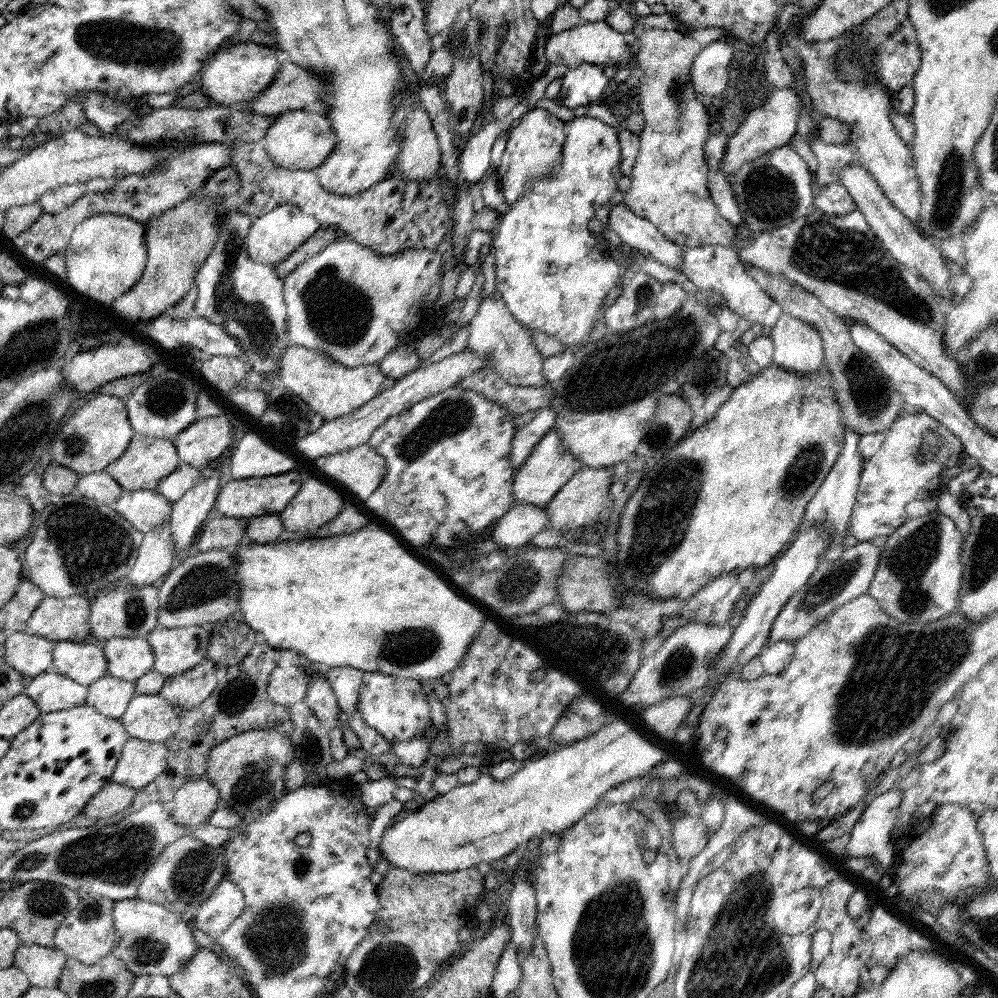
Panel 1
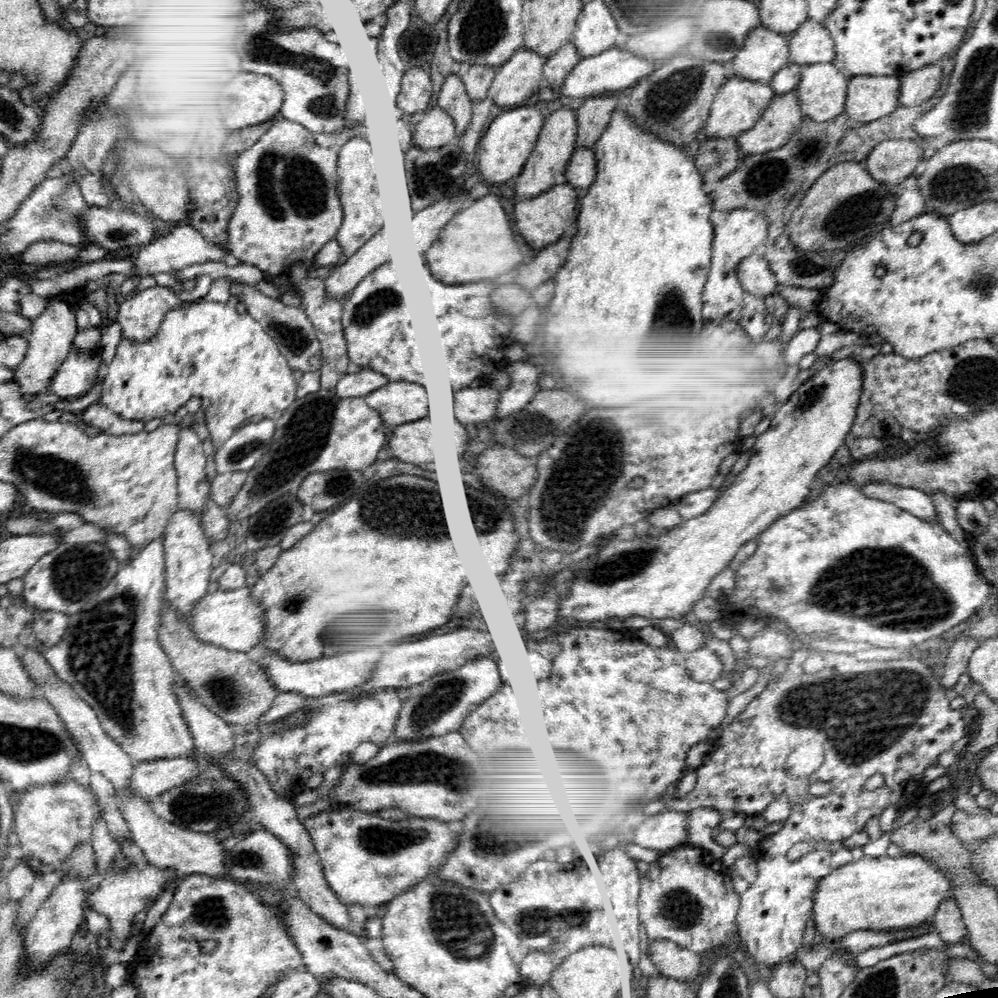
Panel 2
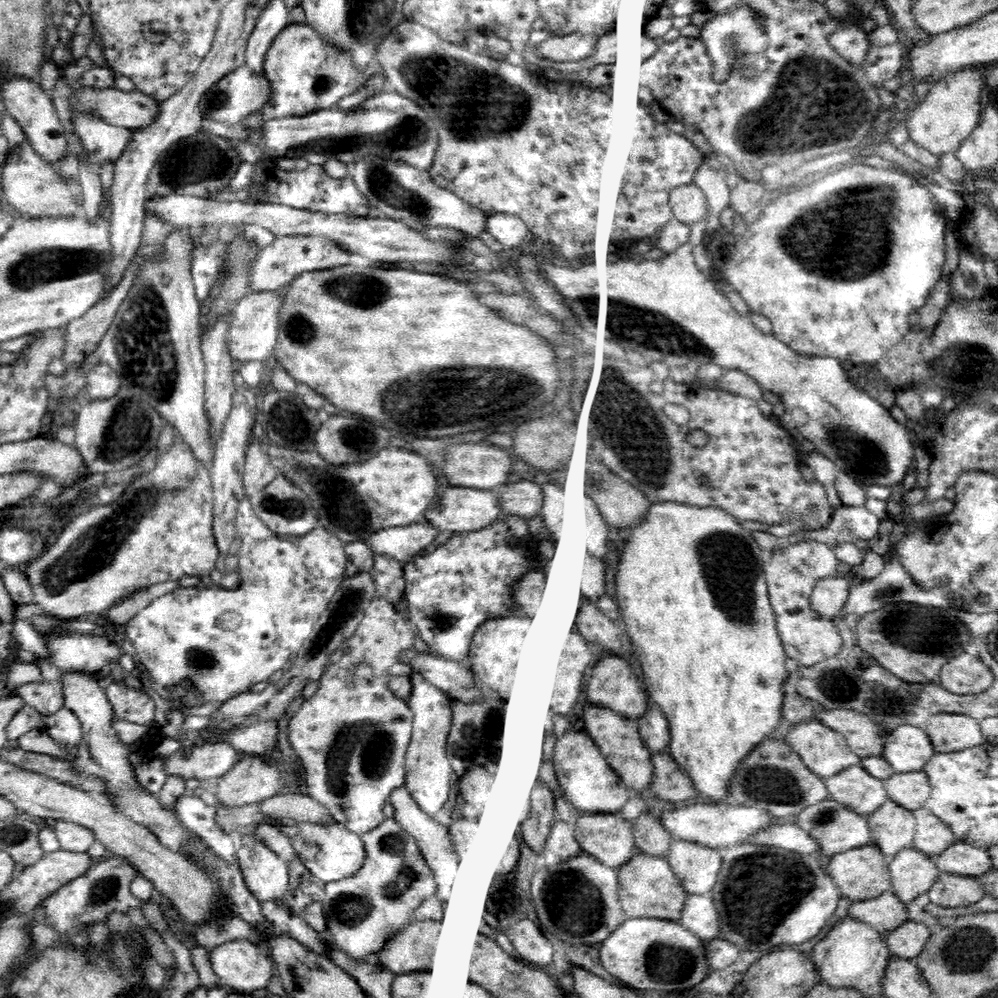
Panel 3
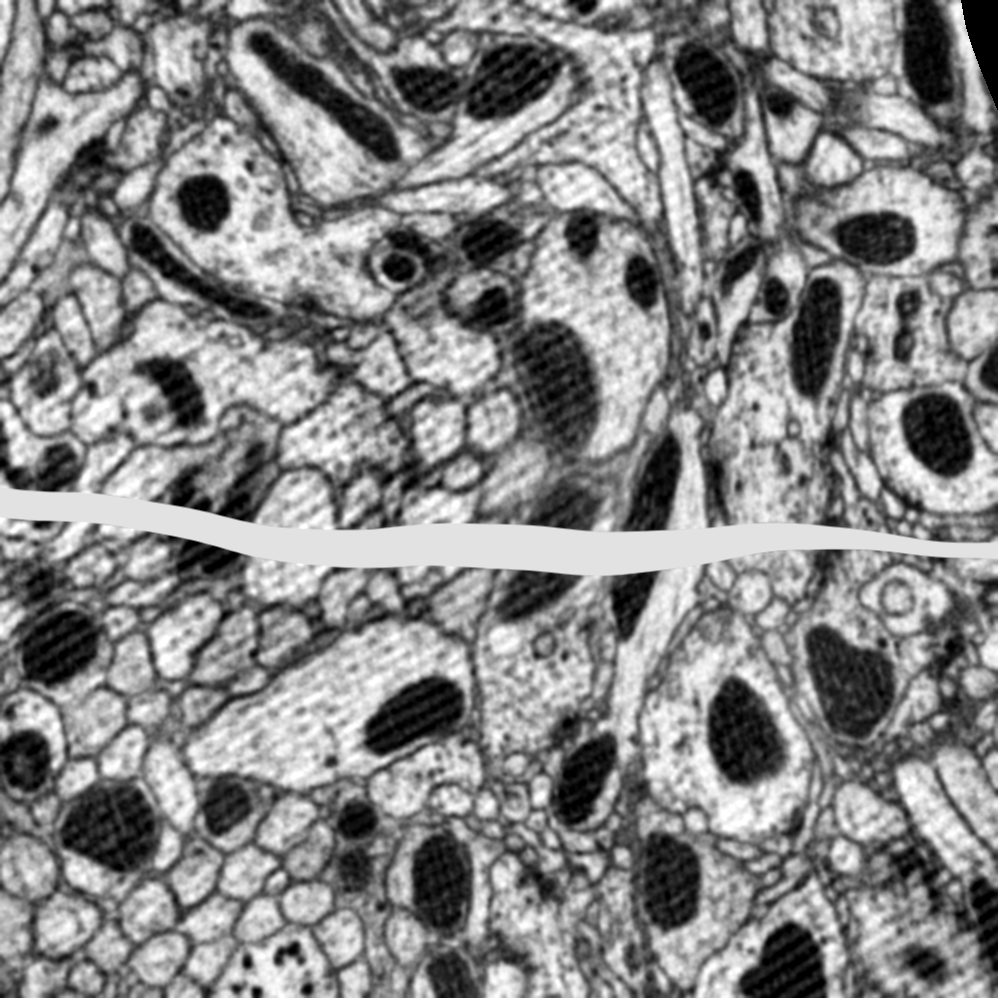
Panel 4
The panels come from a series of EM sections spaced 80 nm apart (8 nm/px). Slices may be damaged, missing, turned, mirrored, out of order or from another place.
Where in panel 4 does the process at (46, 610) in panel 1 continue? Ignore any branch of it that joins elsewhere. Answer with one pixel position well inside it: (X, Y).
(148, 911)

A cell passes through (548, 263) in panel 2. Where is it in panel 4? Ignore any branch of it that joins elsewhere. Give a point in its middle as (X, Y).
(340, 589)

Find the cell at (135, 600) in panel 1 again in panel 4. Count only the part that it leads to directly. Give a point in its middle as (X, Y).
(192, 878)

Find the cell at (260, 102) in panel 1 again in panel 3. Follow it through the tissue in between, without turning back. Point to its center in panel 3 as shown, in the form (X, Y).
(194, 895)

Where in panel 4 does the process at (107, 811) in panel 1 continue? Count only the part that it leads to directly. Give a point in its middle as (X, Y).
(354, 984)

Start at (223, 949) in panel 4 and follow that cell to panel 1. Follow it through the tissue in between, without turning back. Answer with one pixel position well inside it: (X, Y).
(52, 692)

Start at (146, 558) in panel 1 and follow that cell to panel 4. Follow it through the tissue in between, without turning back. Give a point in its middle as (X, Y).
(170, 843)

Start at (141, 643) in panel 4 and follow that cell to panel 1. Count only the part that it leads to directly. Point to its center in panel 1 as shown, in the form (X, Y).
(204, 441)

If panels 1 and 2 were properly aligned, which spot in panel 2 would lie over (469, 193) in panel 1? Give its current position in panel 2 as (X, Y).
(187, 262)

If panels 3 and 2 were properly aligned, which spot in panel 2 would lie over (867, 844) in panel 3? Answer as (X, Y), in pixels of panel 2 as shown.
(757, 1)

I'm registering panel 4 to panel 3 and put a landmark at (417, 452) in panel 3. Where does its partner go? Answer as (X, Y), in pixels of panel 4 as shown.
(495, 357)

